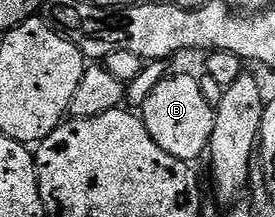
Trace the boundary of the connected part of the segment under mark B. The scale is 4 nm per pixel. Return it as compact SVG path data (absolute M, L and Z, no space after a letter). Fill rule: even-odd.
M185 73L166 75L151 95L147 95L145 104L140 106L139 116L145 122L147 131L167 155L180 161L196 162L196 157L206 156L209 140L213 134L214 106L203 99L202 82L188 77Z

